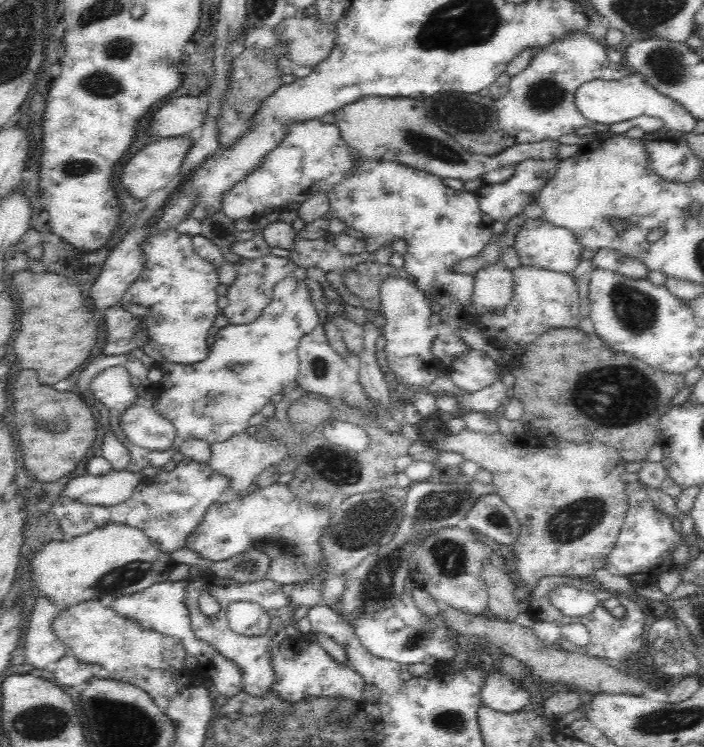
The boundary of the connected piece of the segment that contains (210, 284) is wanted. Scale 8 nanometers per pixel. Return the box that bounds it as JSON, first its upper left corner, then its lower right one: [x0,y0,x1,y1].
[118,231,222,365]

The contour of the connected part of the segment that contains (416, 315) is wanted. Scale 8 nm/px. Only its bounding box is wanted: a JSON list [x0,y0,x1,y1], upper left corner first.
[379,276,442,386]

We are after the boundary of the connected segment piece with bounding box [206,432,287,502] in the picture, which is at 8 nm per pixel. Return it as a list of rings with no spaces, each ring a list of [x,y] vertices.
[[[244,432],[235,434],[232,438],[222,442],[210,444],[210,456],[206,463],[210,470],[222,475],[227,480],[227,490],[219,498],[218,502],[226,502],[227,499],[237,497],[244,490],[248,490],[252,484],[255,484],[255,480],[262,470],[266,470],[270,466],[276,466],[278,462],[282,462],[282,460],[287,458],[285,446],[278,444],[271,436],[268,435],[268,437],[272,439],[271,443],[259,442],[252,435]]]

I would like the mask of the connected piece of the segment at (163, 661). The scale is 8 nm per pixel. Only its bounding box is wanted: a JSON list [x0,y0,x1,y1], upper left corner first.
[51,600,190,699]

